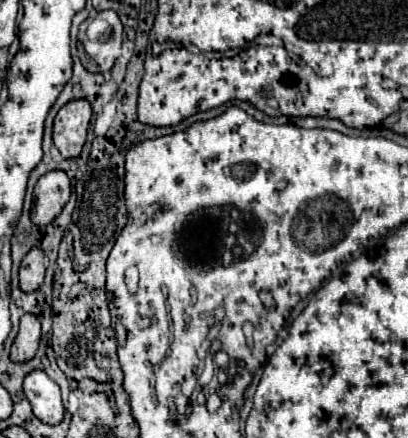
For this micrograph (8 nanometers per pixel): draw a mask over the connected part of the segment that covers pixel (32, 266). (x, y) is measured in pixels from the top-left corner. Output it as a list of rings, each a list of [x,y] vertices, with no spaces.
[[[31,248],[21,262],[19,282],[23,292],[35,292],[45,278],[45,254],[41,248]]]

